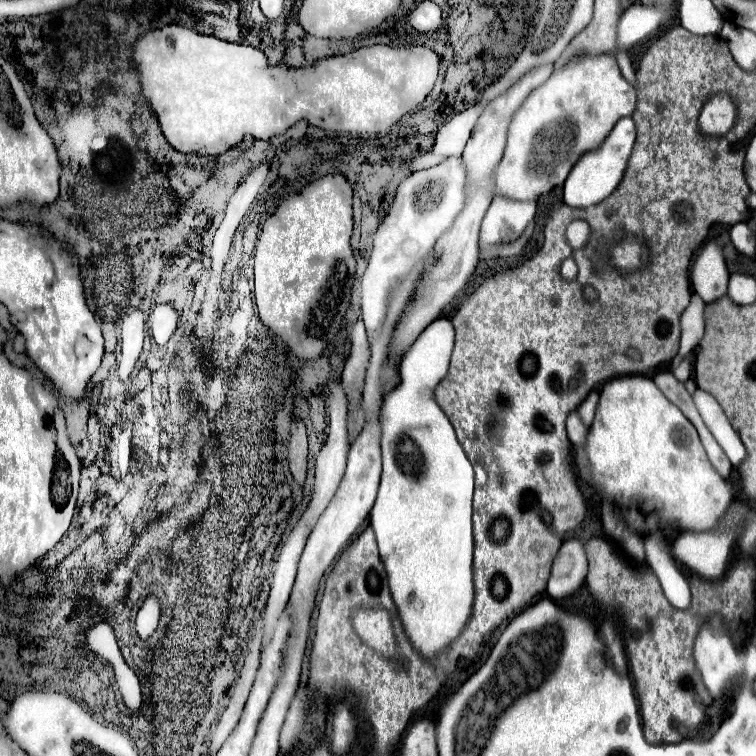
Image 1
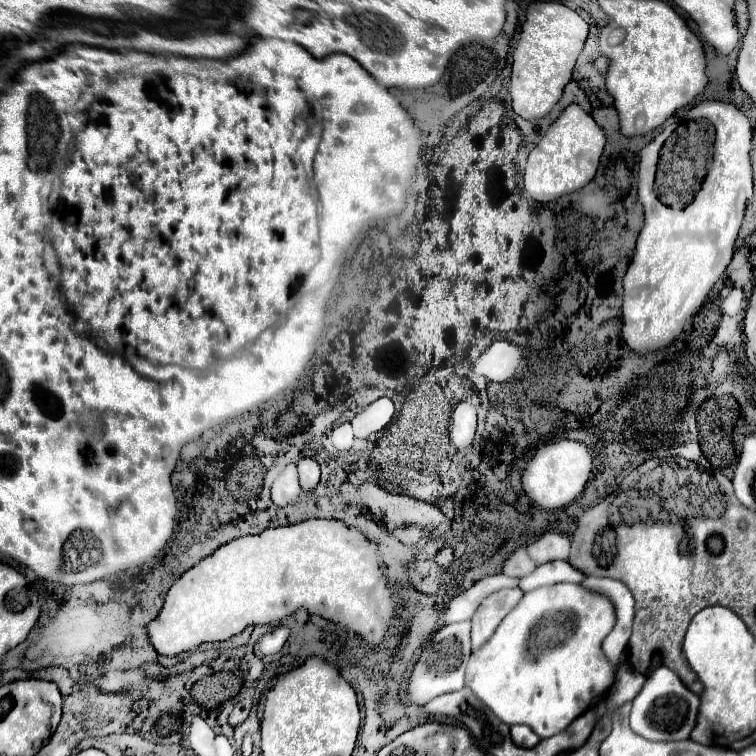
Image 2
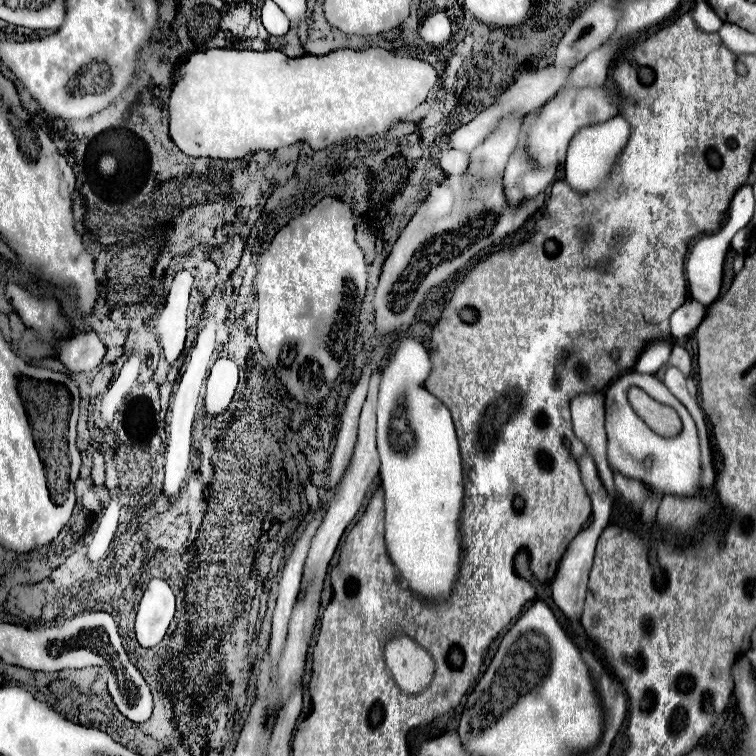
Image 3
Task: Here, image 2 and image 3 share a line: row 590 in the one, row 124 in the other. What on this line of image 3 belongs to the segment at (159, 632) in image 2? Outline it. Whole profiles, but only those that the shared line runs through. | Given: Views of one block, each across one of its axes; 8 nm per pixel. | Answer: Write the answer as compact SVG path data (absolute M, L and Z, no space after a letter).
M210 48L206 52L192 52L180 60L174 72L174 86L176 94L170 94L170 110L168 110L168 126L170 126L170 136L176 142L176 146L194 158L218 158L218 160L238 160L244 158L246 154L252 154L256 150L276 150L282 146L290 146L296 140L308 142L314 150L322 150L328 144L334 144L344 138L364 138L364 136L374 136L386 132L392 124L402 122L408 118L408 114L422 104L430 90L436 84L436 68L424 60L416 58L402 58L402 56L392 56L384 48L368 48L368 50L340 50L340 52L328 52L324 56L302 56L302 58L288 58L282 52L276 50L228 50L228 48Z

